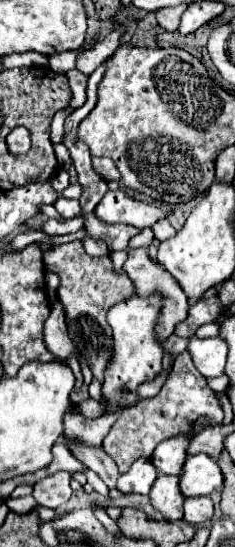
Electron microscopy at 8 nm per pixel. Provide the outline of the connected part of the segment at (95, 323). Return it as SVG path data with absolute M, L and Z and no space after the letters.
M81 241L55 245L51 251L45 253L45 265L55 271L61 279L57 287L57 297L65 309L65 321L69 329L69 337L73 339L77 351L89 363L93 377L103 381L103 369L111 357L111 329L105 321L107 309L127 297L135 295L135 287L123 269L115 269L109 257L91 257L85 253Z

